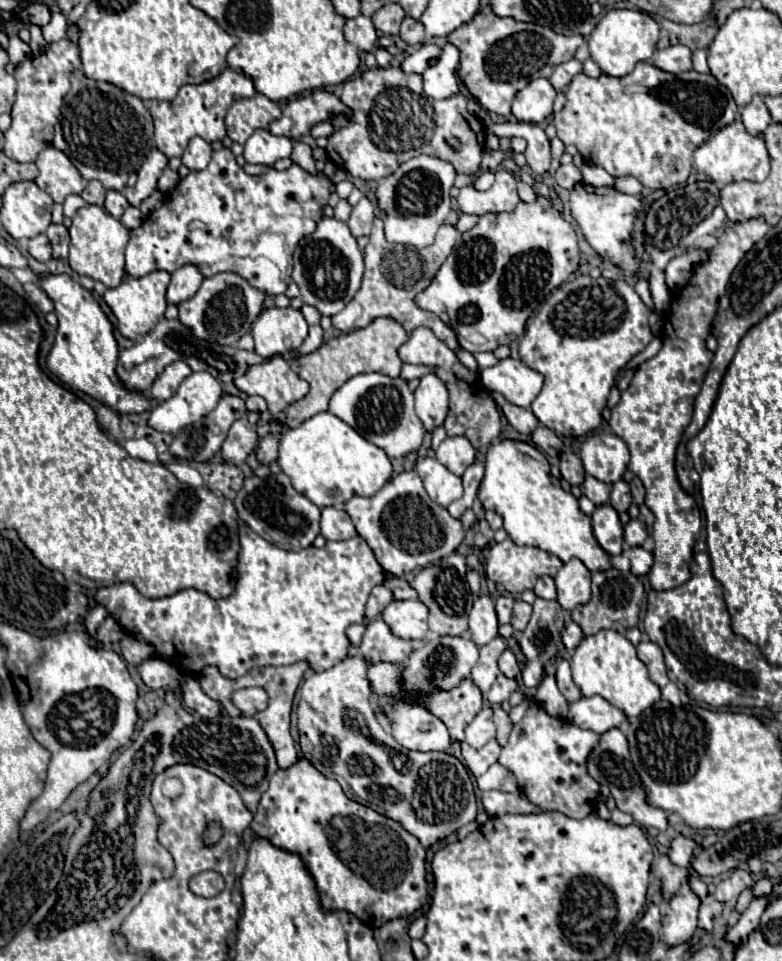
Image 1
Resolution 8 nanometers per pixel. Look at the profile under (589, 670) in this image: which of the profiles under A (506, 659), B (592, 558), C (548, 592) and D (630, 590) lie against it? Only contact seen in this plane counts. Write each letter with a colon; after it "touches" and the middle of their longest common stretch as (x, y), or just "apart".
A: apart
B: apart
C: apart
D: touches (605, 629)

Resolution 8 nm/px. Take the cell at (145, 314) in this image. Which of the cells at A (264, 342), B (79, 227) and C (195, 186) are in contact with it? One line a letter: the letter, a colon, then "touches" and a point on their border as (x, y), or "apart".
A: apart
B: touches (118, 284)
C: touches (147, 273)

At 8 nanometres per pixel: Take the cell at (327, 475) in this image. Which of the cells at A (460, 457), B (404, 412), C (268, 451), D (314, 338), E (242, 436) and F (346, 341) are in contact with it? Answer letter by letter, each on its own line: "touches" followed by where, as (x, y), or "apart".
A: apart
B: touches (360, 434)
C: touches (278, 447)
D: apart
E: apart
F: touches (307, 419)

